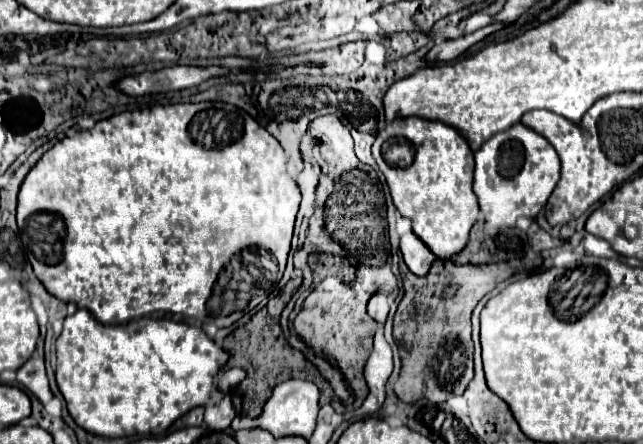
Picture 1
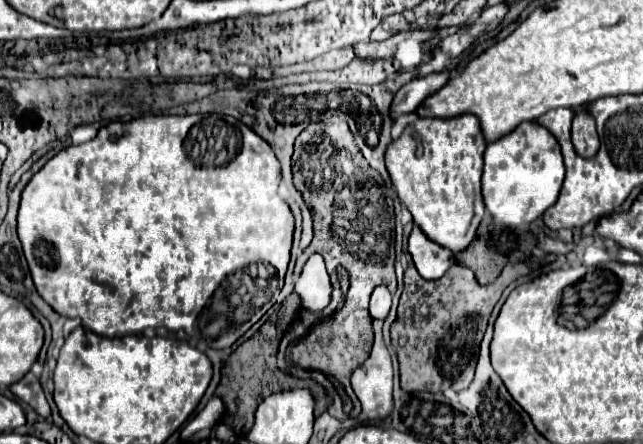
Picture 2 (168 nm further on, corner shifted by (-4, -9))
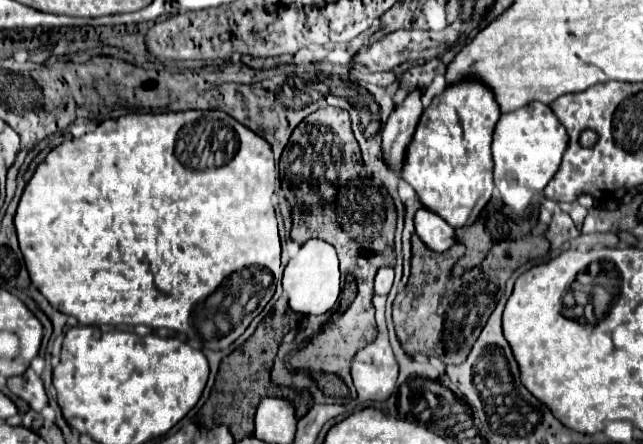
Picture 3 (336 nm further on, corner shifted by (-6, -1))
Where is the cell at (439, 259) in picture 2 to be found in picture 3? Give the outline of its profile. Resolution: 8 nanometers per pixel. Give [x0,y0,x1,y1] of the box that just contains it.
[414,207,454,251]

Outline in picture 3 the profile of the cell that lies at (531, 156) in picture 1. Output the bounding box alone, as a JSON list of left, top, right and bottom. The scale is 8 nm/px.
[492,101,568,215]

